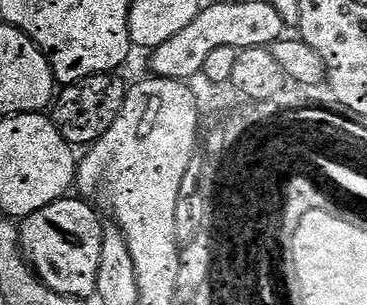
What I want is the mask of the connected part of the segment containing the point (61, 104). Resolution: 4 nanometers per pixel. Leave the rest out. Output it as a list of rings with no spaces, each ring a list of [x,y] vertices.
[[[119,74],[91,75],[77,83],[69,83],[57,94],[51,108],[52,124],[62,133],[62,137],[73,148],[84,149],[97,143],[114,125],[114,121],[122,113],[122,105],[128,96],[129,84],[119,79]]]

